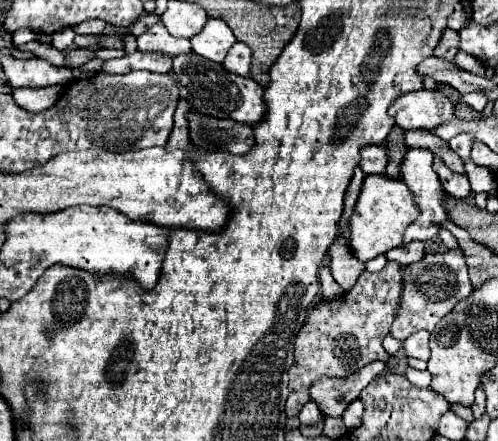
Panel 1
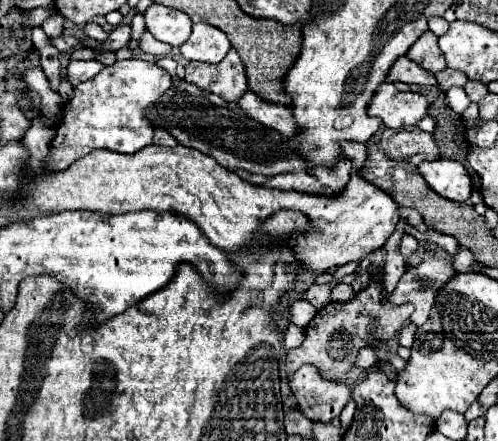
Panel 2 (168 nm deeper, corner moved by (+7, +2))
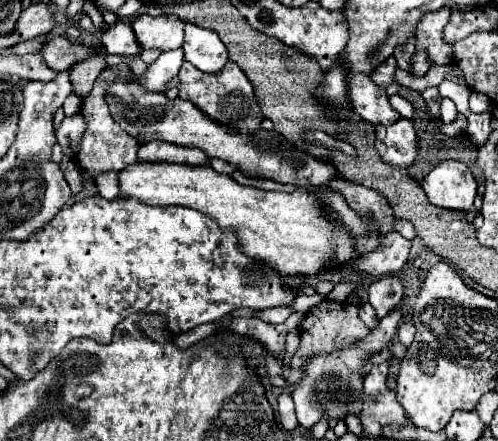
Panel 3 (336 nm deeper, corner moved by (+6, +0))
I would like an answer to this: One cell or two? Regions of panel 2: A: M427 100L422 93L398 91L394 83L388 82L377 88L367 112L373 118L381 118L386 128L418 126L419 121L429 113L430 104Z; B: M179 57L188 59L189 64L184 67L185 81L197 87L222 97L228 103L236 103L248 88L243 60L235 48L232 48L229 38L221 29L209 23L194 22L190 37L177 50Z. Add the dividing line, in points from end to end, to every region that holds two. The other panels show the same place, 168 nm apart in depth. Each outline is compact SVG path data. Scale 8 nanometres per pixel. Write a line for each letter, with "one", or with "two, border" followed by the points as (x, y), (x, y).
A: one
B: two, border (232, 48), (222, 59), (215, 63), (206, 63), (199, 60), (189, 61)

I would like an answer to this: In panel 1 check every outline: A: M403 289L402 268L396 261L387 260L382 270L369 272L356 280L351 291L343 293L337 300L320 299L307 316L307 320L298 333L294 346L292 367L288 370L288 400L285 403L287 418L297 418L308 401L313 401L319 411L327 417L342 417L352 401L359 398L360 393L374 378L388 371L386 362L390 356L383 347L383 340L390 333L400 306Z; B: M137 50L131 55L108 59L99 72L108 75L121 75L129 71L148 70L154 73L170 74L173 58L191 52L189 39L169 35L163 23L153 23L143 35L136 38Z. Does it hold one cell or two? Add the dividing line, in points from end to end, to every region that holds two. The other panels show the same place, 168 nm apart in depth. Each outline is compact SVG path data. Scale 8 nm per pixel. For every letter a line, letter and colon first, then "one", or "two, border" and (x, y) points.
A: two, border (385, 364), (381, 360), (375, 360), (343, 377), (318, 377), (308, 387), (310, 400)
B: two, border (138, 51), (159, 52), (167, 54), (172, 58)

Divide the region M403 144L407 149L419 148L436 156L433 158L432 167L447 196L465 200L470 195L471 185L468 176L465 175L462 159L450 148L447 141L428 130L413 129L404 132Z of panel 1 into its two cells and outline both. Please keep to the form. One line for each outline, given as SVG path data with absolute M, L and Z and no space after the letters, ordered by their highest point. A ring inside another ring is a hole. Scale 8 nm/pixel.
M413 129L405 131L403 144L407 149L419 148L419 150L430 151L452 171L465 174L465 167L458 153L450 148L447 141L442 140L442 138L437 137L428 130Z
M437 157L433 158L432 167L436 175L438 175L441 187L444 188L447 196L458 200L465 200L470 195L471 185L467 175L452 171Z

